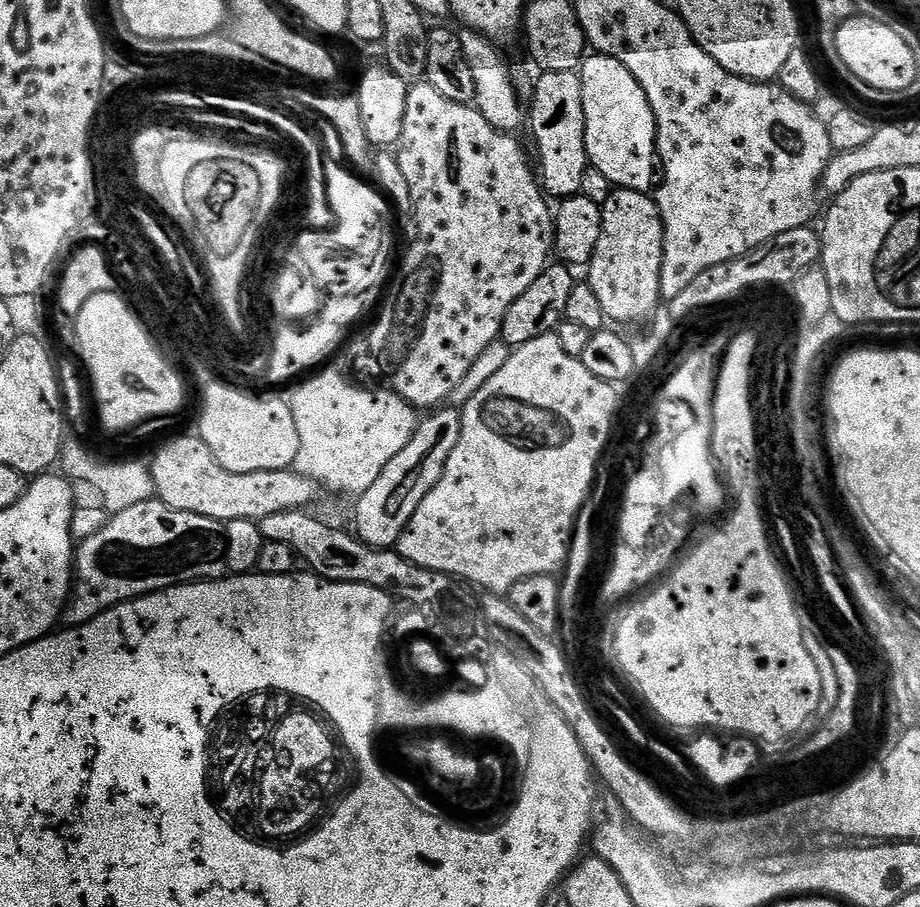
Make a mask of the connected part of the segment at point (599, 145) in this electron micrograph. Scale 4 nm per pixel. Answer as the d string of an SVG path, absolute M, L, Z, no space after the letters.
M589 55L580 65L578 75L582 82L586 150L591 167L602 170L616 188L651 193L658 176L658 153L656 119L654 110L650 110L646 90L638 86L638 78L634 78L618 58L609 56Z

